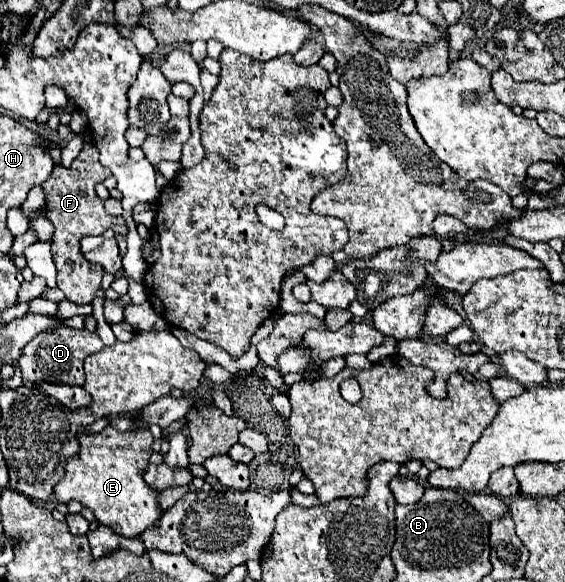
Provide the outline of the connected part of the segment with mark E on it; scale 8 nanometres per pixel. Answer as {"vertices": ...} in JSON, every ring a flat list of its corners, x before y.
{"vertices":[[108,426,96,434,86,432,78,440,80,452,76,458,68,460,64,478,54,488,56,500,64,504,68,500,80,500,82,506,94,512,100,524,126,538,136,538,146,528,154,526,162,516,158,508,158,492,154,492,142,478,142,468,148,468,148,458,152,454,154,438,150,430,120,432]]}

